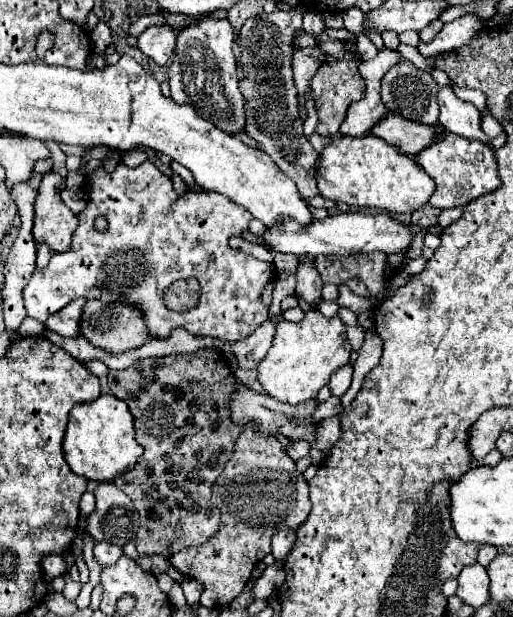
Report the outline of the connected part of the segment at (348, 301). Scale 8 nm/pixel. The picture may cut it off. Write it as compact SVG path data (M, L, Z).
M339 285L339 297L337 297L337 303L339 303L341 307L351 309L351 311L353 311L353 313L357 313L357 315L359 315L359 313L365 313L365 311L369 311L369 309L371 309L369 299L365 299L365 297L359 297L359 295L351 293L347 285Z

